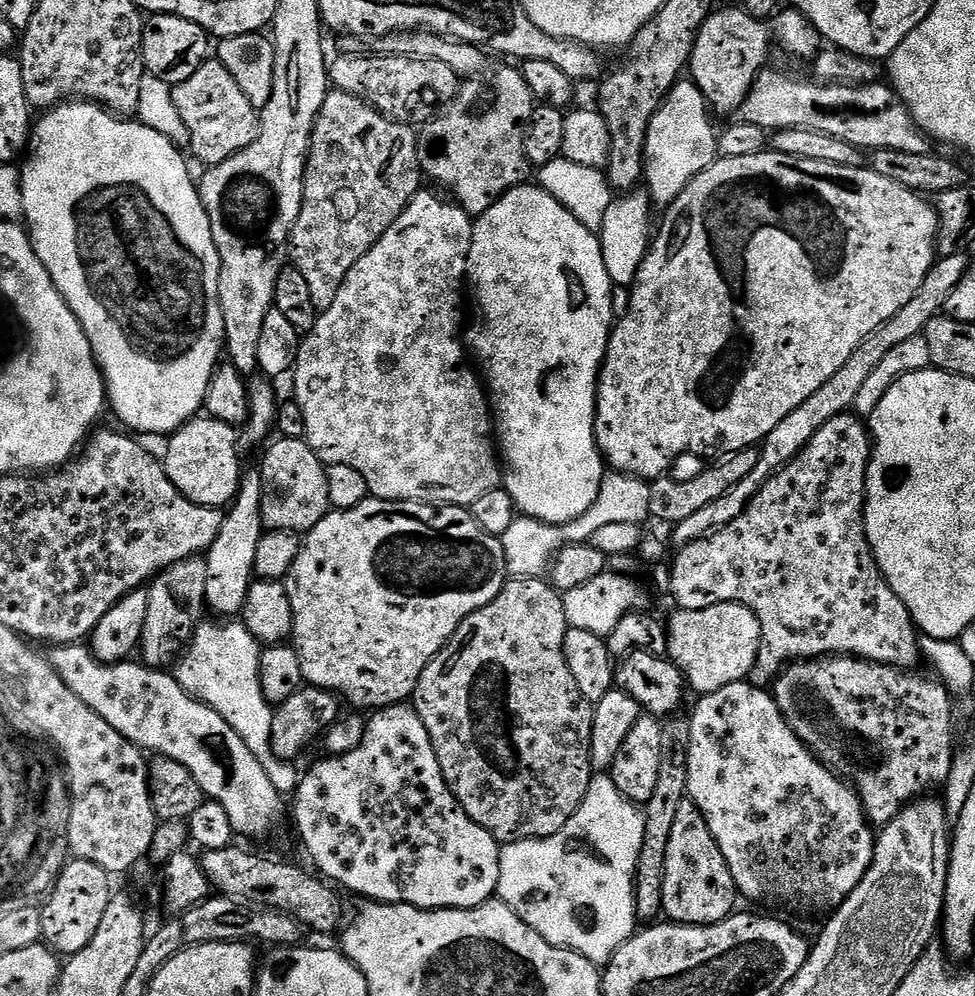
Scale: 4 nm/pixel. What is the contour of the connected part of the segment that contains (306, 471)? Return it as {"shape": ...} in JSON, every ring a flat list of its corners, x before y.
{"shape":[[299,439,280,440,270,445,264,456,264,465,259,465,262,482,260,513,265,529,306,534,330,511,330,490,326,486,328,469,307,439]]}

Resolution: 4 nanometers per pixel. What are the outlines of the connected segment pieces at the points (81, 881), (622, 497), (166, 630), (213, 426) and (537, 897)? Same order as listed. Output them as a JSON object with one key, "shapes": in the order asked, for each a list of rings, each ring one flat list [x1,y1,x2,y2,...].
{"shapes":[[[69,859,47,893,48,905,42,908,40,921,43,943,64,958,86,950,86,946,90,946,90,938,94,938,98,931,102,914,106,914,106,906,110,906,112,901,112,880,110,873,94,862]],[[610,470,605,473,594,504,585,514,572,519,570,523,550,525,530,516,518,516,510,529,506,530,506,534,501,537,509,575,519,579,543,577,549,571,557,552,569,544,583,544,591,541,595,531,600,527,617,522,645,523,650,518,650,488,651,485,647,481,640,480,636,476]],[[192,556,170,566,147,585,146,591,150,607,146,609,146,626,142,630,138,652,144,655,141,657,148,667,168,670,184,655,192,635,205,619,206,559]],[[200,414,167,437,168,449,162,452,162,463,170,482,174,482,176,489,187,500,198,506,221,510,227,509,235,500,242,479,236,432,233,425]],[[593,775,590,782,590,790,586,794,586,798,582,798,582,806,574,814,574,818,570,818,570,822,566,822,566,826,562,826,562,830,558,830,558,834,541,840,519,840,501,847,500,873,498,874,496,896,506,906,510,906,514,910,514,914,518,914,518,918,522,918,534,931,542,934,542,938,546,938,546,942,550,942,559,948,569,948,572,952,581,952,591,964,606,966,611,962,614,953,631,936,636,935,638,931,636,918,636,867,638,866,638,854,642,850,642,838,645,834,646,822,644,821,643,811,632,801,625,798,622,790,618,790,618,786,614,786,611,775]]]}

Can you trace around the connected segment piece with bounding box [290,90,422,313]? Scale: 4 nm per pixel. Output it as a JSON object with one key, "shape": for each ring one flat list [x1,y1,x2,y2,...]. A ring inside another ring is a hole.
{"shape":[[329,91,326,102,314,122,312,141,308,147,308,165,304,167,304,201,298,222,292,228,290,264,302,272,310,286,317,313,330,310,338,290,362,258,390,230,390,226,406,210,406,206,421,191,422,169,418,162,417,129,408,122,382,115,360,96]]}

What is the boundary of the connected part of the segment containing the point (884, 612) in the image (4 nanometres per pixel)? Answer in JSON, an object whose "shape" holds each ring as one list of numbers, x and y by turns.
{"shape":[[845,414,838,418,830,418,814,438,802,451,797,454,785,468,774,473,766,483,758,490,751,502,730,522,725,528,719,528,701,540,695,540,683,545,672,564,672,596,676,599,675,607,680,610,706,610,710,606,719,604,741,604,756,615,760,623,760,653,756,655,756,665,752,667,750,677,751,683,757,686,768,686,775,681,776,677,784,671,789,662,797,660,817,660,819,656,854,656,862,660,873,660,876,664,889,664,895,668,907,668,909,670,917,667,916,663,922,660,920,651,921,633,916,623,912,621,910,610,894,594,892,587,886,582,886,578,880,573,876,565,876,559,866,538,864,529,864,483,868,473,868,464,872,460,872,438,870,429,861,417,855,414]]}

